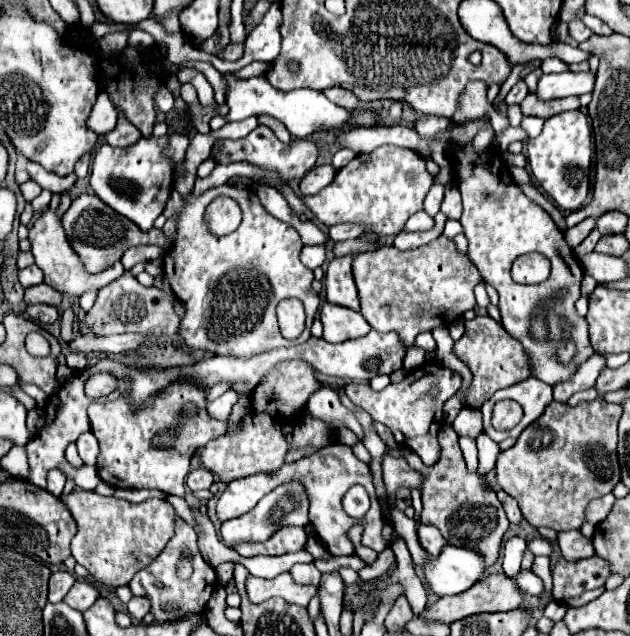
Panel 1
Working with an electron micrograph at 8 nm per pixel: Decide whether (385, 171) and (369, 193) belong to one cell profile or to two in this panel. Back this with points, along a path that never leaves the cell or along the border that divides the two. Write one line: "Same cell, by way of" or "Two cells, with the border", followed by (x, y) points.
Same cell, by way of (379, 183)

